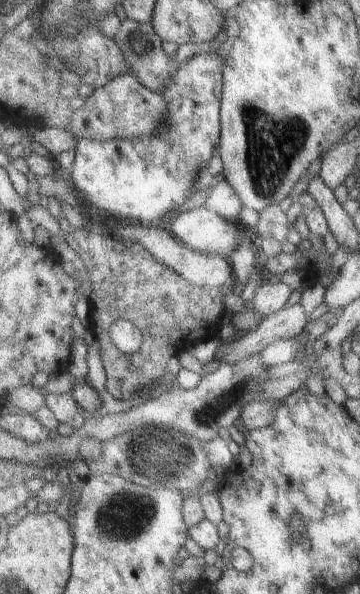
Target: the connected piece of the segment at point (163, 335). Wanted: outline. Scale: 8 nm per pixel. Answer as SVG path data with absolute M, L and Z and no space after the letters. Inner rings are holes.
M73 229L65 238L70 247L82 259L92 281L92 294L89 299L92 307L90 329L100 346L101 360L106 373L105 388L114 398L130 399L144 386L161 378L168 369L168 363L174 357L178 357L182 351L190 350L192 346L202 340L219 337L222 313L226 311L222 303L221 288L204 289L191 284L170 266L161 264L140 243L124 245L124 241L118 241L110 235L94 233L93 229ZM119 319L132 320L143 331L145 340L140 350L129 354L116 347L111 338L111 327Z

